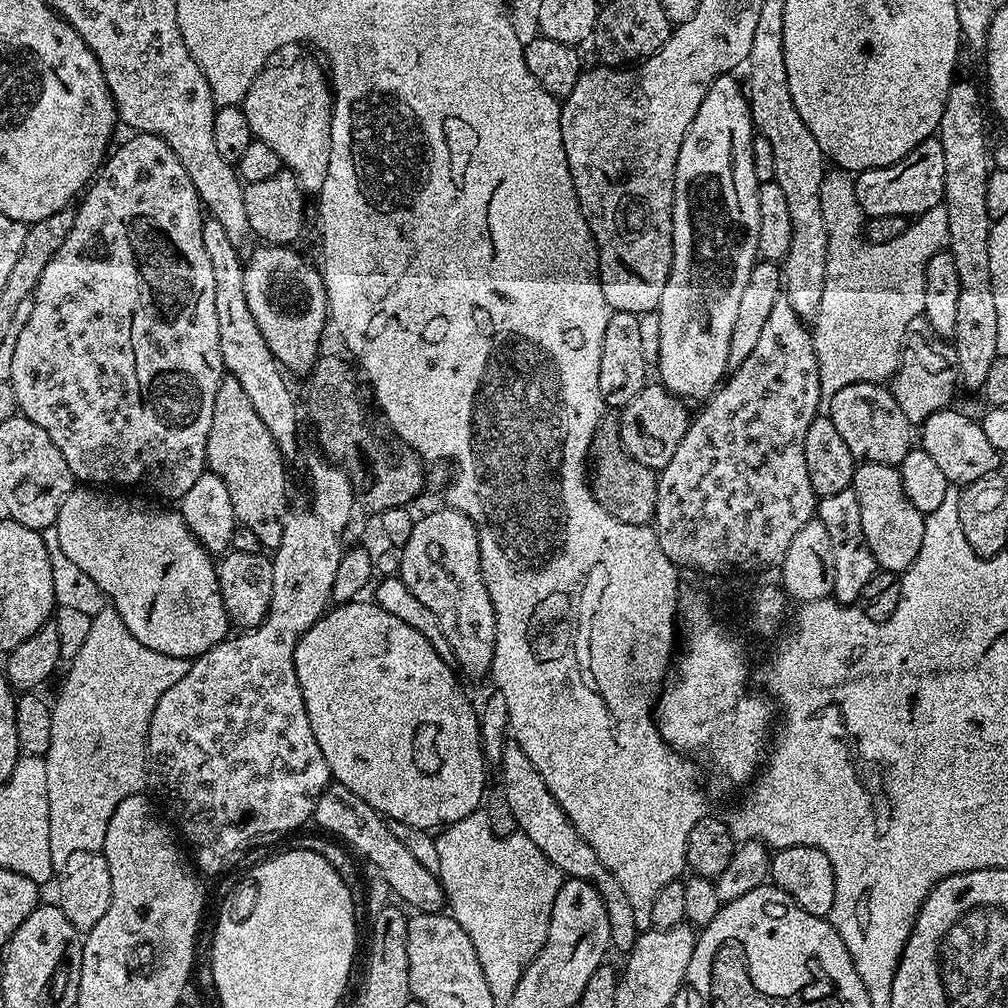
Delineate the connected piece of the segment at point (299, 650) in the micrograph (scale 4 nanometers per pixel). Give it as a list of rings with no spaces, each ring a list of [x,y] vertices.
[[[374,602],[360,603],[336,604],[332,608],[333,612],[332,609],[325,611],[319,620],[315,620],[301,634],[300,643],[294,650],[294,670],[300,679],[302,702],[308,704],[306,714],[310,718],[310,730],[314,730],[318,738],[318,747],[324,751],[328,769],[332,771],[332,780],[335,783],[346,786],[346,790],[356,792],[358,798],[362,798],[371,808],[377,809],[385,818],[394,818],[398,822],[412,824],[415,828],[443,829],[481,807],[479,804],[484,796],[486,761],[480,745],[480,722],[477,709],[475,707],[472,709],[467,694],[460,689],[453,665],[443,660],[438,650],[434,650],[434,646],[430,646],[430,642],[426,642],[426,638],[422,638],[422,634],[414,630],[414,626],[406,626],[406,622],[394,618],[394,614],[386,614],[386,610],[382,610]]]

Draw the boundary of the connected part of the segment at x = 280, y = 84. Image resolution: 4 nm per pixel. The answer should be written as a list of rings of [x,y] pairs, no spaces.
[[[312,56],[285,64],[269,63],[250,82],[242,107],[253,137],[278,154],[281,165],[296,177],[302,191],[319,194],[330,170],[332,90],[321,61]]]

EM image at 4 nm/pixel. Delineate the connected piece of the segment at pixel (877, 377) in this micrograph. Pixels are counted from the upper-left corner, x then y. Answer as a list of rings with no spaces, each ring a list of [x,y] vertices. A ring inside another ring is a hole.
[[[832,170],[825,171],[824,181],[822,182],[822,219],[826,221],[826,230],[828,231],[828,261],[826,262],[826,290],[822,290],[822,306],[818,308],[818,314],[814,321],[814,327],[811,329],[812,341],[814,342],[814,350],[818,358],[818,374],[820,375],[820,399],[827,402],[834,398],[834,394],[838,394],[838,390],[842,390],[842,386],[850,386],[858,382],[870,382],[878,384],[881,382],[891,381],[897,368],[902,363],[902,349],[904,347],[904,331],[906,326],[910,326],[910,318],[921,315],[924,311],[924,303],[926,302],[926,266],[928,260],[934,258],[934,254],[945,251],[948,247],[948,235],[950,234],[950,222],[944,207],[935,208],[934,210],[926,210],[921,216],[915,217],[909,223],[906,234],[895,242],[886,242],[885,244],[873,244],[859,240],[862,236],[862,225],[865,223],[866,217],[863,210],[858,206],[855,191],[850,190],[842,181],[836,180],[837,173]]]

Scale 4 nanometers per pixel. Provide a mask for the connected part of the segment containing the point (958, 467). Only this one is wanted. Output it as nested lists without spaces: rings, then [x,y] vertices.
[[[949,406],[930,414],[918,432],[918,444],[926,454],[939,465],[948,479],[949,485],[963,486],[970,482],[978,482],[978,478],[986,478],[997,471],[1002,460],[1000,453],[986,438],[986,430],[982,430],[979,419],[967,416],[964,412],[955,412]]]

